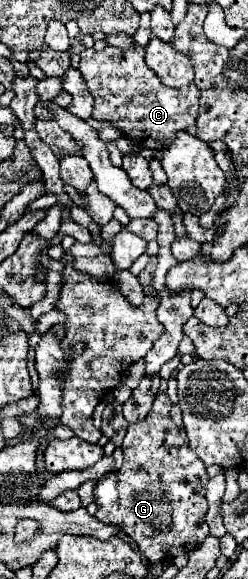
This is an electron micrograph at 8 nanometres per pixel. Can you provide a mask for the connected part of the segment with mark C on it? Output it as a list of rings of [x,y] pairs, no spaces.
[[[132,44],[126,50],[106,46],[102,52],[88,48],[80,54],[78,70],[94,96],[92,118],[112,122],[136,148],[164,150],[180,130],[194,126],[200,90],[194,84],[186,88],[168,88],[160,84],[156,74],[146,66],[144,54],[144,48],[138,44]]]

